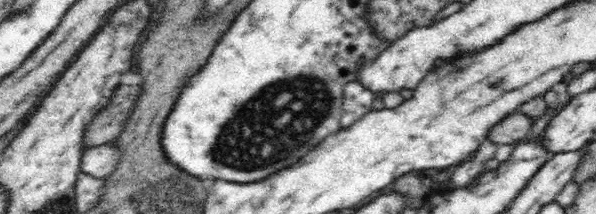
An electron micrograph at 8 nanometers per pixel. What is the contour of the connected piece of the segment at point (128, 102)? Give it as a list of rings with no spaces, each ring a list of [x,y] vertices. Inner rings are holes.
[[[143,84],[118,85],[111,105],[95,117],[84,137],[86,148],[116,141],[125,131],[142,93]]]

